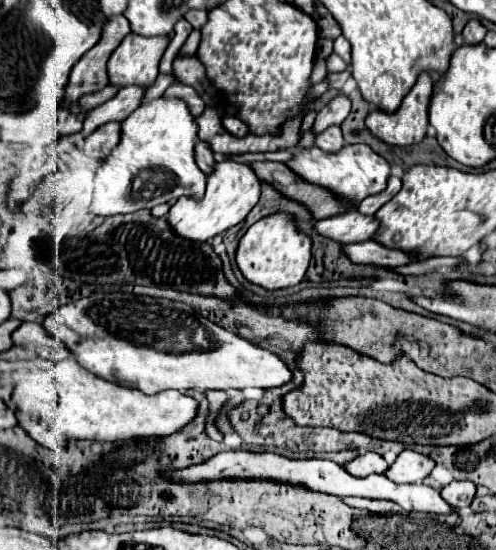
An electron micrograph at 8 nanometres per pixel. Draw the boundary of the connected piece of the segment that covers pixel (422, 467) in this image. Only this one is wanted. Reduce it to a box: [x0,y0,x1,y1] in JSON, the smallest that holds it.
[386,449,434,483]

